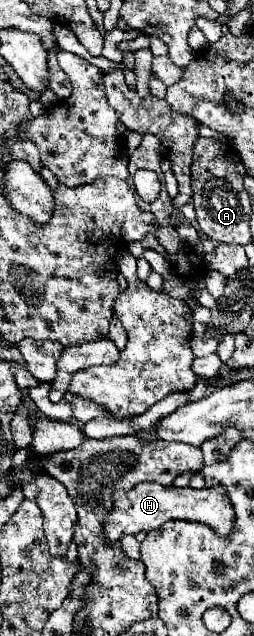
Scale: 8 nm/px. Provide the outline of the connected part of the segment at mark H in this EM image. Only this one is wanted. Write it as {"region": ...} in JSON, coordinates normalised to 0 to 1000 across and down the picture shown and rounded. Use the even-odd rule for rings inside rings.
{"region":[[[555,758],[539,767],[508,774],[453,777],[453,796],[413,814],[413,840],[421,849],[469,849],[500,840],[587,836],[602,830],[642,827],[657,818],[752,818],[815,824],[854,843],[902,843],[925,833],[925,802],[902,786],[886,764],[839,764],[807,770],[768,767],[697,767],[697,764],[634,764],[618,758]]]}

